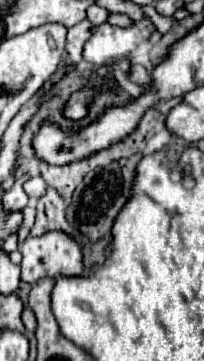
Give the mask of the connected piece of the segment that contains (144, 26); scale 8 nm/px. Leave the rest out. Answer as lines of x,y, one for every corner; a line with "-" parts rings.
147,16
141,22
133,22
131,28
119,28
107,22
95,26
91,38
85,44
83,60
103,64
107,58
127,58
139,42
151,36
153,30
155,26

